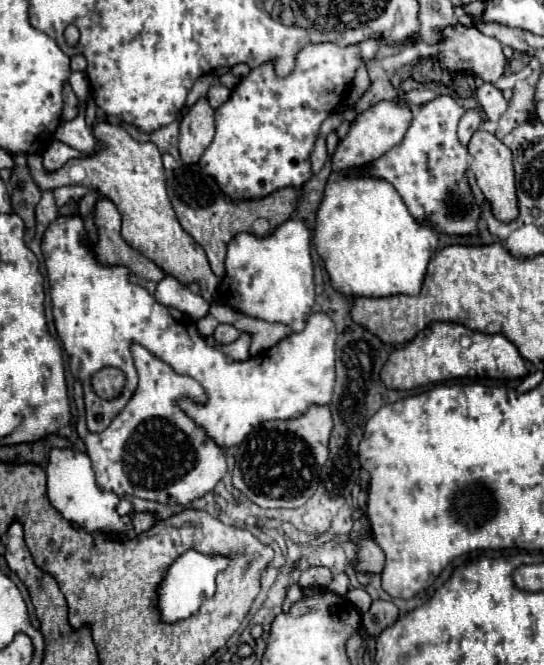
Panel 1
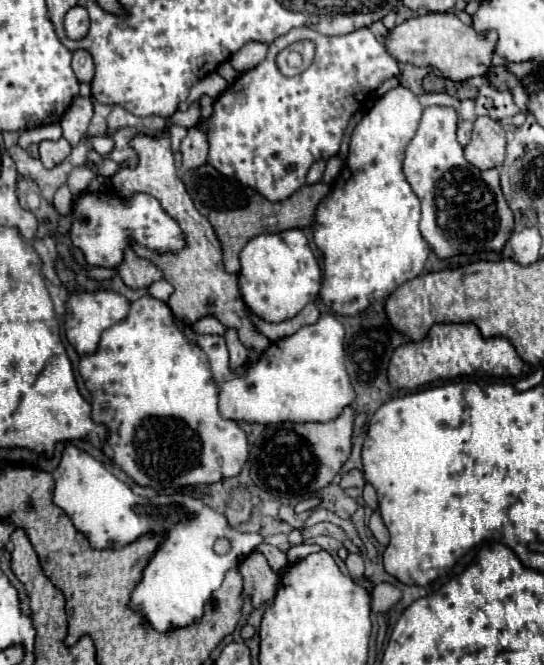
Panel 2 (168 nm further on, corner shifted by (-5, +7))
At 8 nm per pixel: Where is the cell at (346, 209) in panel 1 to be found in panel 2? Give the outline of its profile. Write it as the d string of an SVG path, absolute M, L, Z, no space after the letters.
M374 161L370 165L362 165L362 169L348 169L348 173L350 177L346 185L334 187L318 205L314 243L324 255L324 277L318 299L334 313L352 317L368 309L372 301L392 295L404 281L418 277L430 255L430 247L420 235L420 200L410 189L402 169L376 169Z

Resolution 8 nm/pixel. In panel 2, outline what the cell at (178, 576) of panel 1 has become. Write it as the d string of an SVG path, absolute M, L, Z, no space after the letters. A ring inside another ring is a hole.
M68 445L64 449L62 461L56 469L54 503L70 517L76 529L80 529L80 533L88 537L94 549L120 549L124 545L130 545L132 541L138 541L146 533L162 535L162 543L144 567L140 585L136 585L136 589L132 591L130 601L132 609L136 609L136 613L140 613L156 631L180 629L198 621L204 615L206 603L212 603L212 593L222 585L226 571L238 567L264 541L260 533L236 531L222 513L210 509L202 499L190 495L158 495L150 499L136 495L126 483L116 479L98 459L74 445ZM220 537L226 537L232 543L232 549L226 555L216 555L212 549L214 541Z

